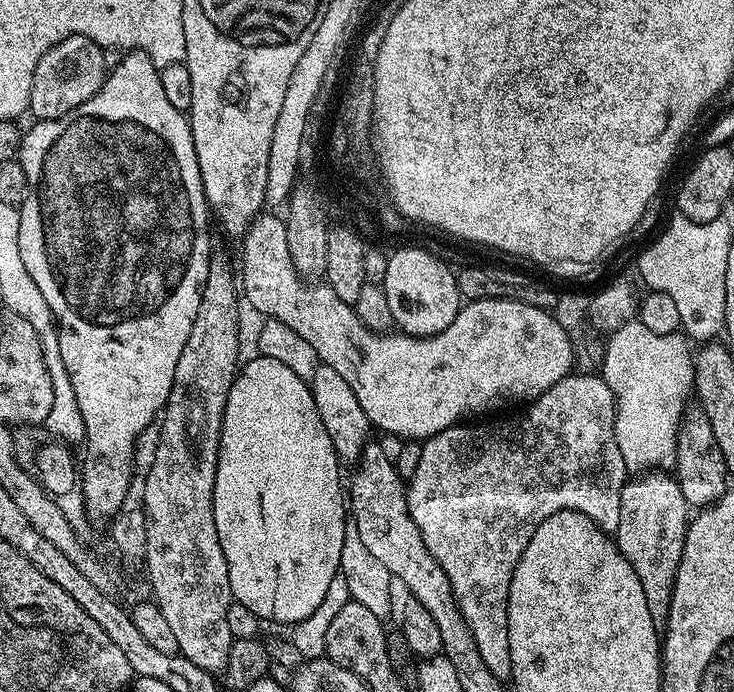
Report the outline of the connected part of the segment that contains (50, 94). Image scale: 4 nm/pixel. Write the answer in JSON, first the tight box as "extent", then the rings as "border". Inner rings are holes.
{"extent":[28,36,106,120],"border":[[[67,36],[64,40],[57,40],[42,58],[38,58],[38,66],[34,66],[34,78],[30,82],[30,102],[28,112],[36,120],[58,118],[86,102],[104,84],[106,67],[104,68],[105,49],[96,44],[88,36]]]}

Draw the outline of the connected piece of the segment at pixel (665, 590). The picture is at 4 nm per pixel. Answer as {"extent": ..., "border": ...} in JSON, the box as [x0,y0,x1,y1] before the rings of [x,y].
{"extent":[614,470,690,614],"border":[[[653,470],[625,483],[614,539],[626,562],[634,566],[634,574],[642,582],[642,594],[646,594],[646,606],[653,614],[666,614],[672,605],[676,571],[689,523],[690,506],[675,475]]]}

